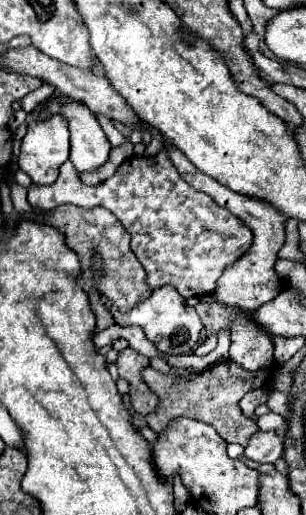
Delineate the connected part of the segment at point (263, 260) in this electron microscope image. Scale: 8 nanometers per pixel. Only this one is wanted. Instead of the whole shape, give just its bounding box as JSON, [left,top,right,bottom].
[170,149,286,311]

